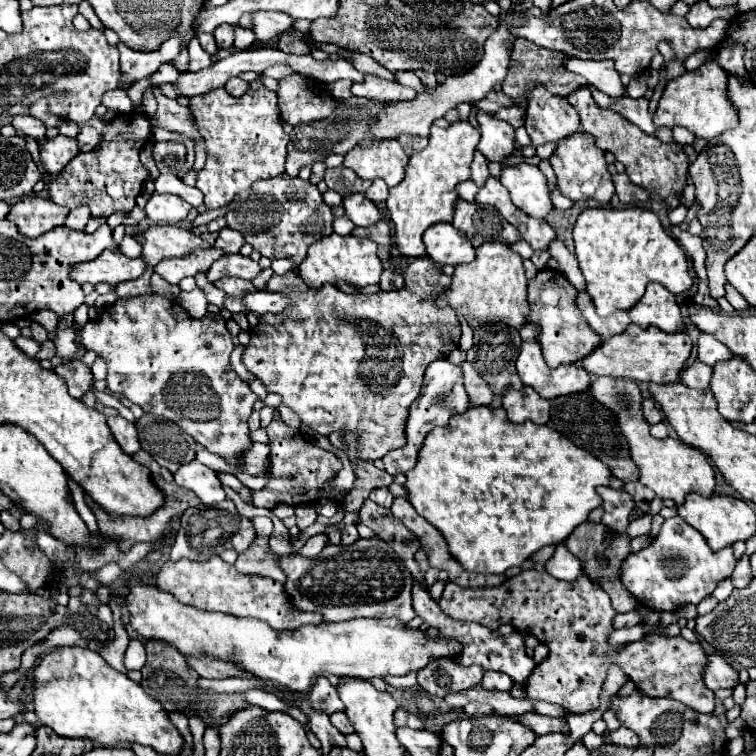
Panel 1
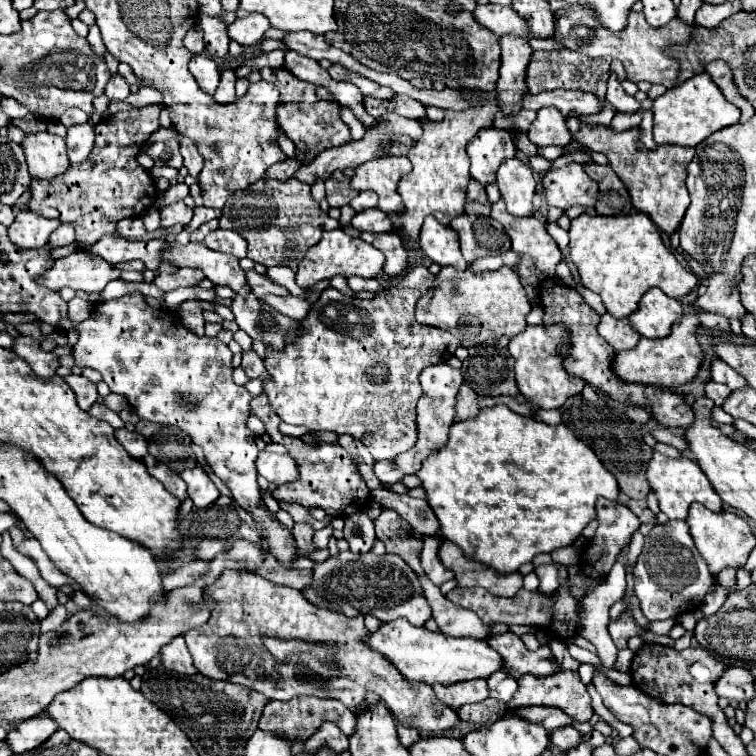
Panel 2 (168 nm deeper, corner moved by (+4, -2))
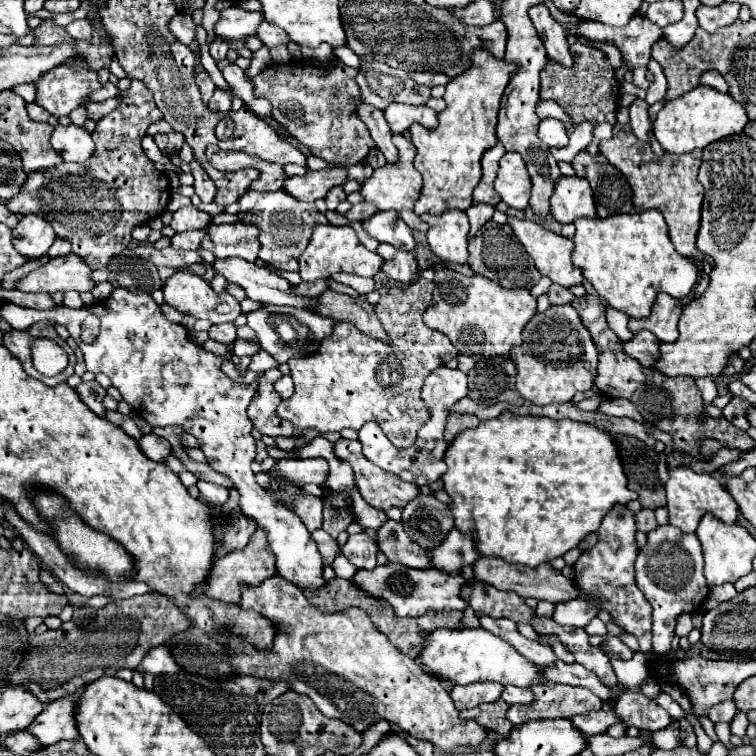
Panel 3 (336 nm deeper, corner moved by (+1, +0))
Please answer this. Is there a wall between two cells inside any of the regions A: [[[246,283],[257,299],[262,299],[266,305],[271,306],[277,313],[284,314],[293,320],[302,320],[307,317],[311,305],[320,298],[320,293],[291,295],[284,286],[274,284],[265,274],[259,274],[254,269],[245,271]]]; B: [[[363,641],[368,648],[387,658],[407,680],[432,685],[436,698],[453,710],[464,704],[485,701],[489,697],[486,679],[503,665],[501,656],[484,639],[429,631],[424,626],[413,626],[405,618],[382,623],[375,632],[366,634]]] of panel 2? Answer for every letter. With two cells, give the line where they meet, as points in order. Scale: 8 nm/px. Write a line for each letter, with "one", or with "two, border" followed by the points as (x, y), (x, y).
A: two, border (289, 294), (278, 295), (269, 293), (261, 298)
B: two, border (485, 679), (477, 677), (451, 684), (436, 682), (432, 685)

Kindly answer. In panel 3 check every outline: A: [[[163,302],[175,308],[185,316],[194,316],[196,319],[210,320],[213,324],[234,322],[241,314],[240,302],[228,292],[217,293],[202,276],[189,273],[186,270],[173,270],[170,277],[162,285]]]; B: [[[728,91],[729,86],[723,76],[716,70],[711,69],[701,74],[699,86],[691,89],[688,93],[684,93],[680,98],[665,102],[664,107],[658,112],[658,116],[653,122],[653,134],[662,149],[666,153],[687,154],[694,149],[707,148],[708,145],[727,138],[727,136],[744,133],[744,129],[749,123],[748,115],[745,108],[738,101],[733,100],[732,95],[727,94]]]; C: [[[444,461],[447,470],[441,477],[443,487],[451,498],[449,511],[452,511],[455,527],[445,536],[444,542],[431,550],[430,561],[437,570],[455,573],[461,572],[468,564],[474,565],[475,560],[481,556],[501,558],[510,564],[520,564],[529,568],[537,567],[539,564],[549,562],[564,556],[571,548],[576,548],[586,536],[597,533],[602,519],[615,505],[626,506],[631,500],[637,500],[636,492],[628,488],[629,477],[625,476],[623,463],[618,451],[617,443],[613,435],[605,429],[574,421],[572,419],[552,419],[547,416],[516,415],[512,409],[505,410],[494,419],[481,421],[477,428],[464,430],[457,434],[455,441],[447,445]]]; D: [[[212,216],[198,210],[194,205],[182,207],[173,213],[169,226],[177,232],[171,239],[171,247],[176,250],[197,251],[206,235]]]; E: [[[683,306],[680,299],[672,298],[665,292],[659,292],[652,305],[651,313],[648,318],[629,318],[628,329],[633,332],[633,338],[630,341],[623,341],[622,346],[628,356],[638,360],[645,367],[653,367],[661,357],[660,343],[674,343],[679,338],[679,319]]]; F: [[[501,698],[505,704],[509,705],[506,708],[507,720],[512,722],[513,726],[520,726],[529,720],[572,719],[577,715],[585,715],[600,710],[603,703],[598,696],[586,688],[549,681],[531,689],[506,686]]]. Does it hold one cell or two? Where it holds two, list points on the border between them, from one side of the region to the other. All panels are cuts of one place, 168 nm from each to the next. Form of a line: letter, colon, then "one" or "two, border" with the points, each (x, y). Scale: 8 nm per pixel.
A: one
B: two, border (699, 85), (708, 85), (726, 93)
C: two, border (454, 527), (464, 534), (469, 534), (482, 555)
D: two, border (205, 229), (189, 229), (177, 233)
E: two, border (633, 333), (647, 329), (661, 341)
F: two, border (531, 689), (534, 696), (534, 700), (531, 703), (509, 706)

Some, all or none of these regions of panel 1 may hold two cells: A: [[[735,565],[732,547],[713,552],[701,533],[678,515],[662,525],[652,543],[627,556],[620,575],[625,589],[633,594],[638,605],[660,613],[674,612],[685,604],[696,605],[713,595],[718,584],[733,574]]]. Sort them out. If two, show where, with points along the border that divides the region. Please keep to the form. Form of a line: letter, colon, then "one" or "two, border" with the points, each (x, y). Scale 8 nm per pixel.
A: one

